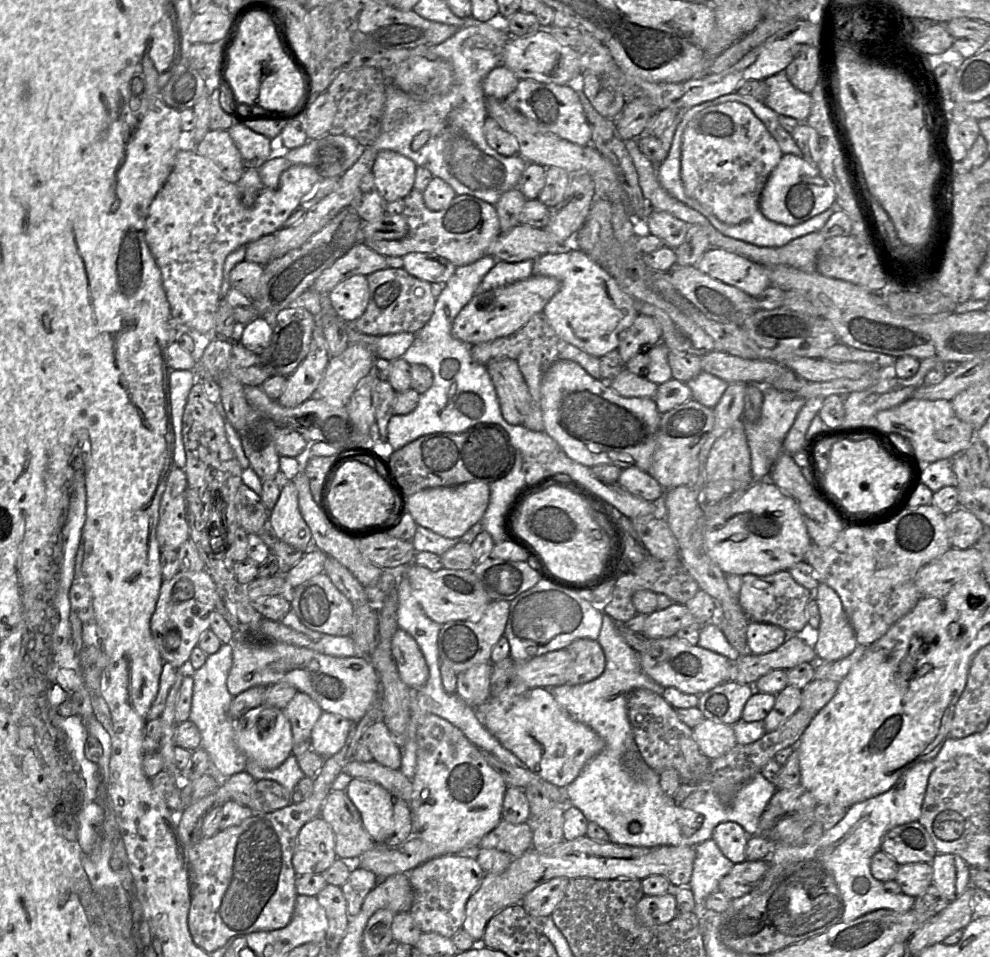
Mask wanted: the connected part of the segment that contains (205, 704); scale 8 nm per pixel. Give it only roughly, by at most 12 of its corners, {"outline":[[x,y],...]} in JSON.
{"outline":[[232,644],[192,672],[189,719],[221,778],[245,770],[291,794],[305,777],[290,755],[266,770],[235,742],[226,684]]}

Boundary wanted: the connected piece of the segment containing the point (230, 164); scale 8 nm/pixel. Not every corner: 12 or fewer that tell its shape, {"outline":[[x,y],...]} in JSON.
{"outline":[[209,130],[196,152],[237,183],[245,167],[227,130]]}

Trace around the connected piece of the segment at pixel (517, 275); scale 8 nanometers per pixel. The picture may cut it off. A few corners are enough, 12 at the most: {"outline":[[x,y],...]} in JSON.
{"outline":[[498,260],[475,295],[532,276],[533,261]]}

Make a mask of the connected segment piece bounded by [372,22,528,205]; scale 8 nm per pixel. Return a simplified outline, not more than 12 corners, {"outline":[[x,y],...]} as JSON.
{"outline":[[487,22],[417,55],[447,94],[388,82],[376,152],[392,150],[495,205],[528,162],[488,145],[482,81],[512,36]]}

